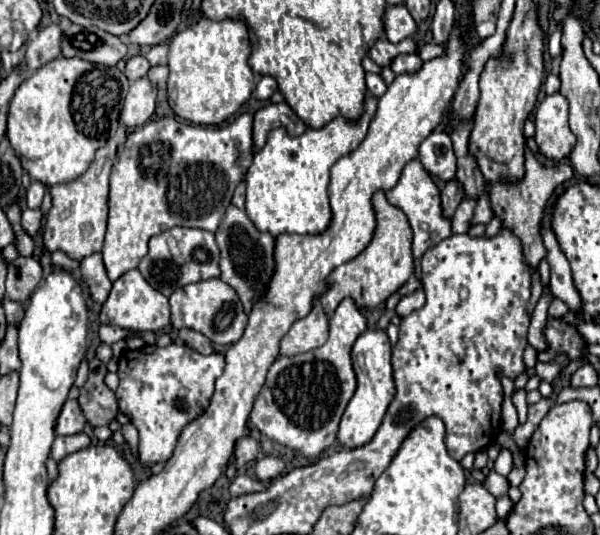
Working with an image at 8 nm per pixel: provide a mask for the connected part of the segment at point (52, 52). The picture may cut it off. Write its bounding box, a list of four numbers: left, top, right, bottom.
[26,24,62,70]

